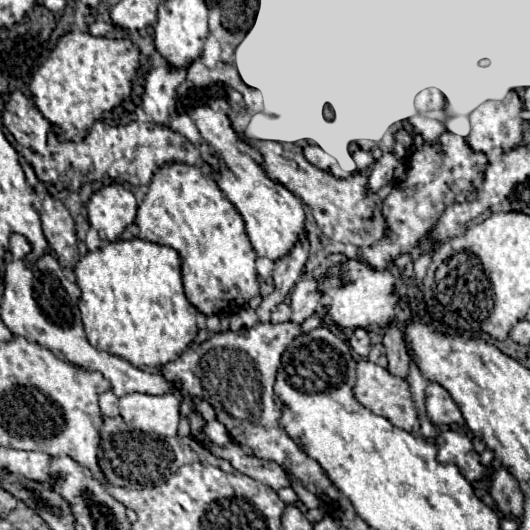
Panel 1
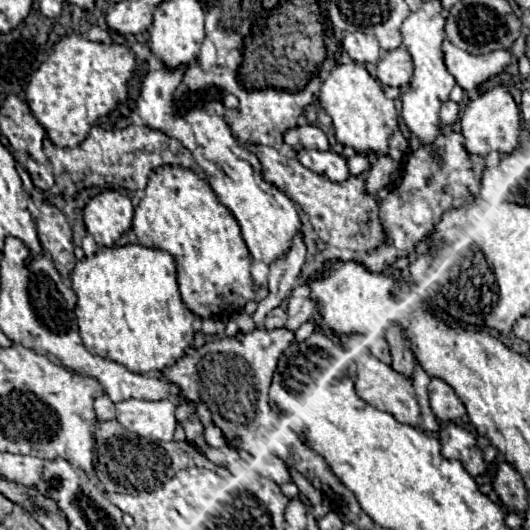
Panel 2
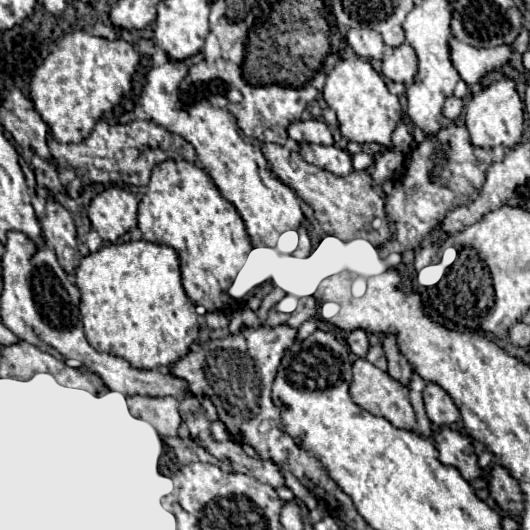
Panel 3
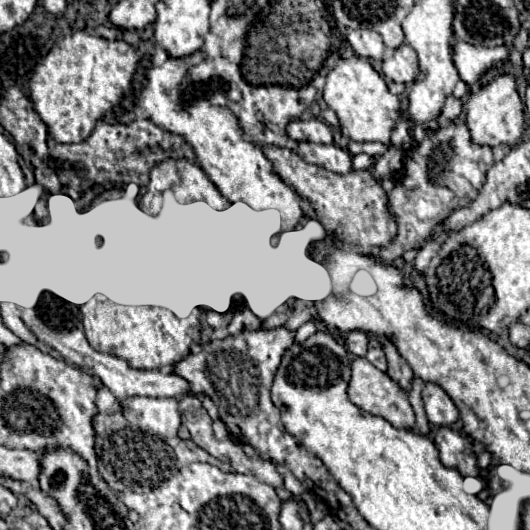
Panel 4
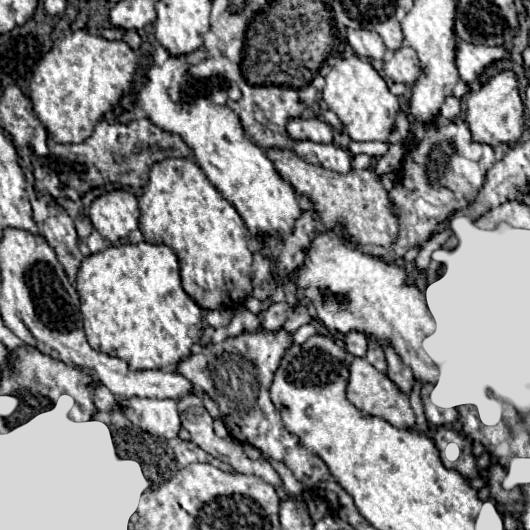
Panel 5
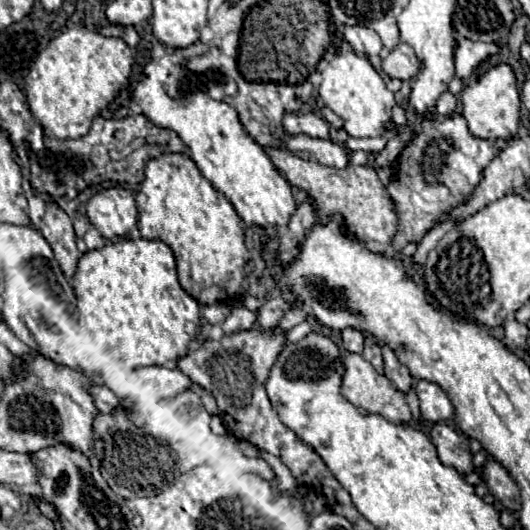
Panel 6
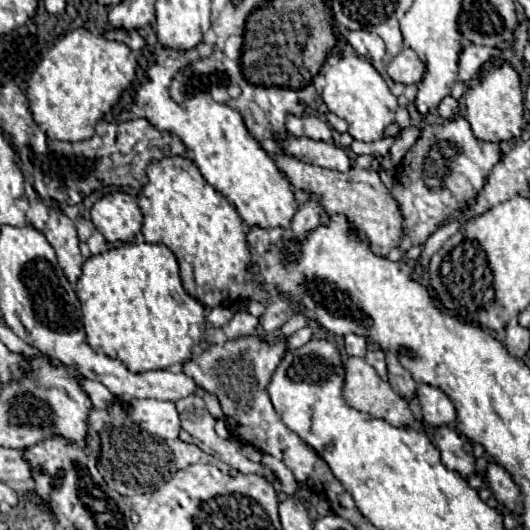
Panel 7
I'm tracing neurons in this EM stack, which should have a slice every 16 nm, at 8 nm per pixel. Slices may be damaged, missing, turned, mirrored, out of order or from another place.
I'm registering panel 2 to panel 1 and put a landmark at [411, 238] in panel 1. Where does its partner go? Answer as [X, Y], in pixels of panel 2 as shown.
[407, 243]

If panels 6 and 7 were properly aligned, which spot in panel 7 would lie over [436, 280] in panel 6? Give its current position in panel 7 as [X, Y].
[439, 284]

